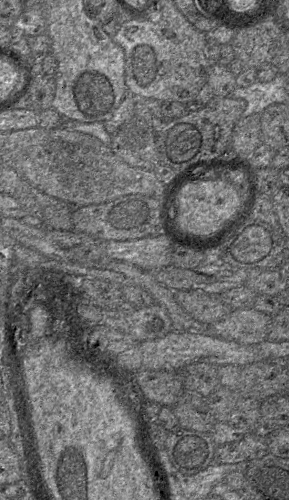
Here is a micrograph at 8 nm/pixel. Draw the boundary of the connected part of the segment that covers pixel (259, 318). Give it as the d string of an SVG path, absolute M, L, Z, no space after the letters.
M254 307L237 309L232 310L223 320L211 326L203 326L201 330L240 344L259 345L268 338L271 317Z

